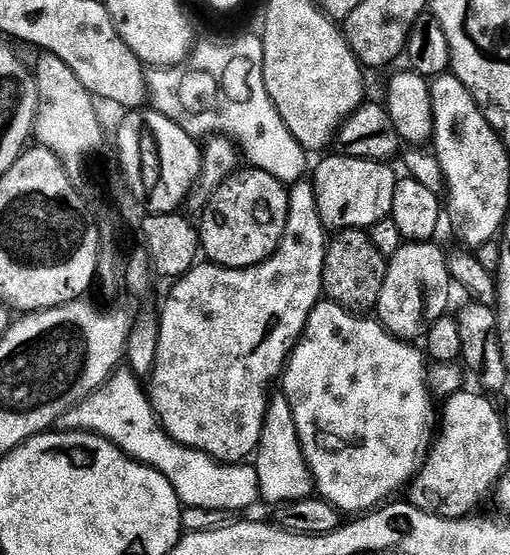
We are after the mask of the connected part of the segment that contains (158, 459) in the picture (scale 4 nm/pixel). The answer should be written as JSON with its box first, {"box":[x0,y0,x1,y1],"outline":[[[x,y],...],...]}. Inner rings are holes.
{"box":[56,367,261,513],"outline":[[[120,367],[95,389],[89,397],[66,410],[56,421],[60,431],[97,433],[114,442],[128,456],[158,470],[174,487],[181,506],[192,509],[209,509],[212,513],[240,513],[261,500],[260,484],[255,468],[248,463],[215,461],[197,449],[178,443],[160,425],[152,410],[149,394],[142,386],[141,378],[131,369]]]}

